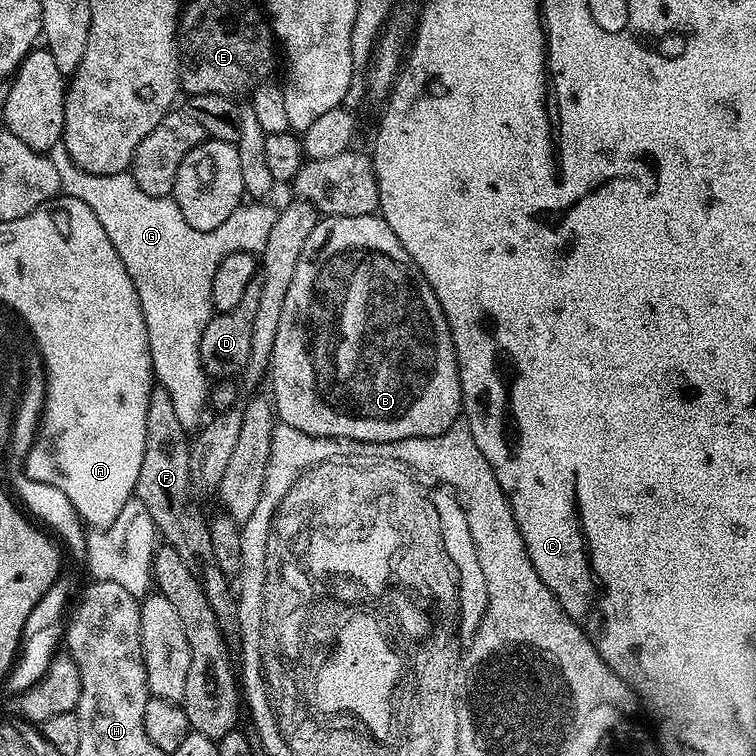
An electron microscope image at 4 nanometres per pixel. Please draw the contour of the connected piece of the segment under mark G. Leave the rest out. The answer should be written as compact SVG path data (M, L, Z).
M66 168L60 184L72 184L72 196L86 202L86 206L94 210L94 218L98 218L98 222L102 222L102 230L106 230L106 238L114 242L114 250L118 250L118 258L122 258L122 266L126 266L126 274L130 274L134 290L138 290L142 314L146 318L146 338L150 342L155 383L164 388L166 394L170 394L170 402L174 402L178 422L182 422L186 429L195 429L201 423L200 415L204 408L206 412L210 404L210 377L205 372L200 357L200 343L202 330L206 330L214 315L210 298L214 270L218 270L218 262L222 262L226 254L263 252L266 238L270 238L270 230L276 221L275 209L268 202L244 202L234 210L234 214L230 214L230 218L226 218L226 222L222 222L222 226L203 232L194 230L194 226L190 226L186 218L182 218L182 210L178 210L175 200L167 196L154 198L138 190L138 182L134 182L128 172L90 174L82 170L82 174L86 175L72 176L72 168Z

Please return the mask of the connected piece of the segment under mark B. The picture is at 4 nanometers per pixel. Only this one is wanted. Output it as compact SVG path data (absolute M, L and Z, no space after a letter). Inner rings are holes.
M358 214L357 216L324 216L317 219L306 246L302 246L302 258L290 281L290 291L286 302L282 302L282 319L278 321L278 335L274 338L274 354L270 365L272 392L270 399L275 407L279 423L294 426L302 434L329 436L334 440L357 440L363 444L398 442L402 438L426 438L442 434L451 424L457 423L462 416L460 398L460 367L456 364L456 351L442 306L418 266L406 254L398 234L379 214Z

